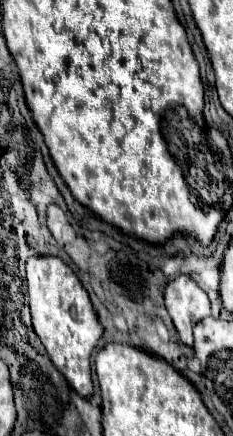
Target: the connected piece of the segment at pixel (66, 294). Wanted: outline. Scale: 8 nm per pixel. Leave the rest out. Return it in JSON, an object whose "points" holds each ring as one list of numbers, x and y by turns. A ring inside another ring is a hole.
{"points":[[32,256,26,262,26,284,30,294,30,312,34,330,44,344,50,360,80,396,92,396,90,354,96,348,102,326,90,302,90,296,72,268,56,256]]}

